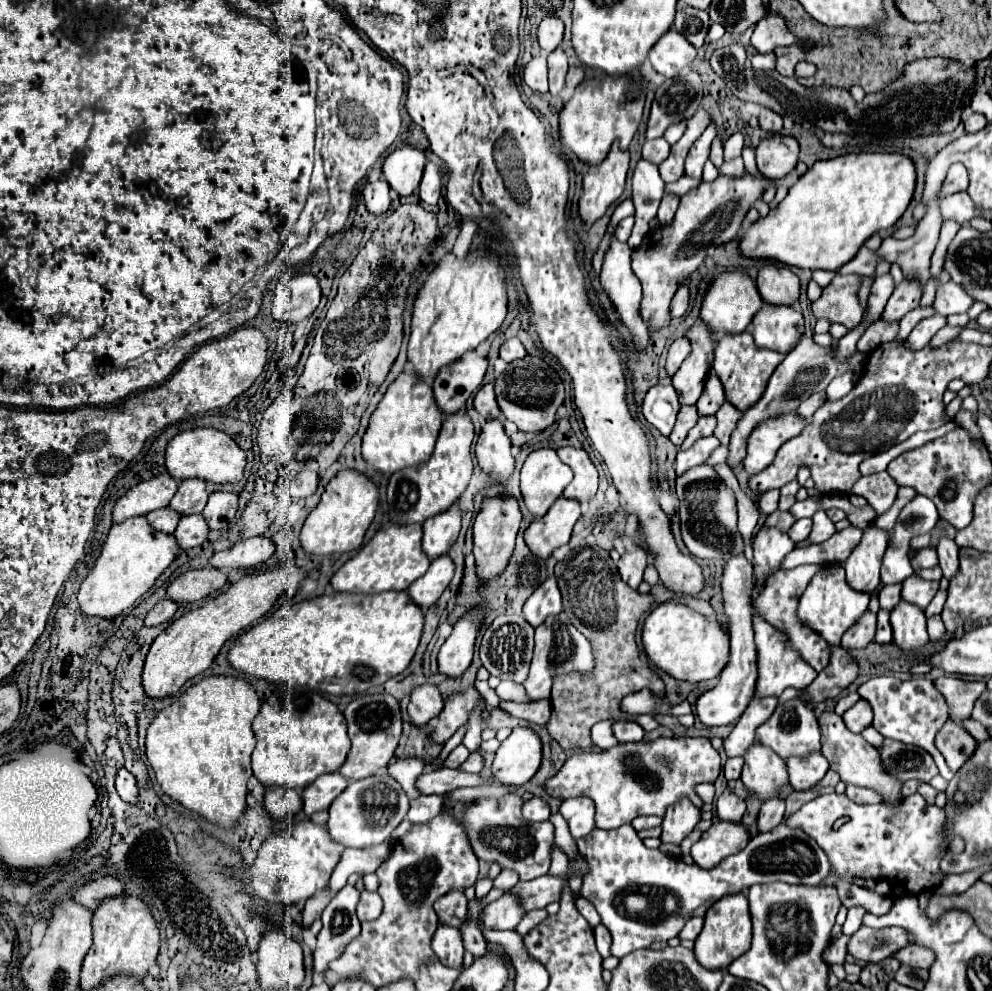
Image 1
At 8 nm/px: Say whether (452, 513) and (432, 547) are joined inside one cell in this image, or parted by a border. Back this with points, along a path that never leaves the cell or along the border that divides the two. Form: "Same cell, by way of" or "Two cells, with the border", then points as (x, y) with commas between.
Same cell, by way of (449, 532), (433, 548)

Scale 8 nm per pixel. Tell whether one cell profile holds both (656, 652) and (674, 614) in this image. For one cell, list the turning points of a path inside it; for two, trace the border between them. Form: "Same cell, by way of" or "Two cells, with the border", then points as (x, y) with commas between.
Same cell, by way of (659, 641)

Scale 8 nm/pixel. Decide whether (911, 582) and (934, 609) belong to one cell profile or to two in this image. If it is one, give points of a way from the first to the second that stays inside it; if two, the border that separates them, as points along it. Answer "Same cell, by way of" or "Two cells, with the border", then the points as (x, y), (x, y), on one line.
Two cells, with the border (924, 611), (935, 597), (935, 594), (940, 590)

